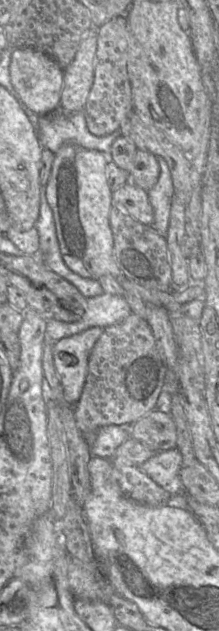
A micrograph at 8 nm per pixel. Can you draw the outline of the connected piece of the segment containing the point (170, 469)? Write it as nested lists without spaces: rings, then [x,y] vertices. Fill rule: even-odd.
[[[177,447],[154,453],[154,455],[144,462],[140,468],[161,487],[170,489],[172,493],[182,492],[179,481],[179,472],[182,468],[182,455]]]

